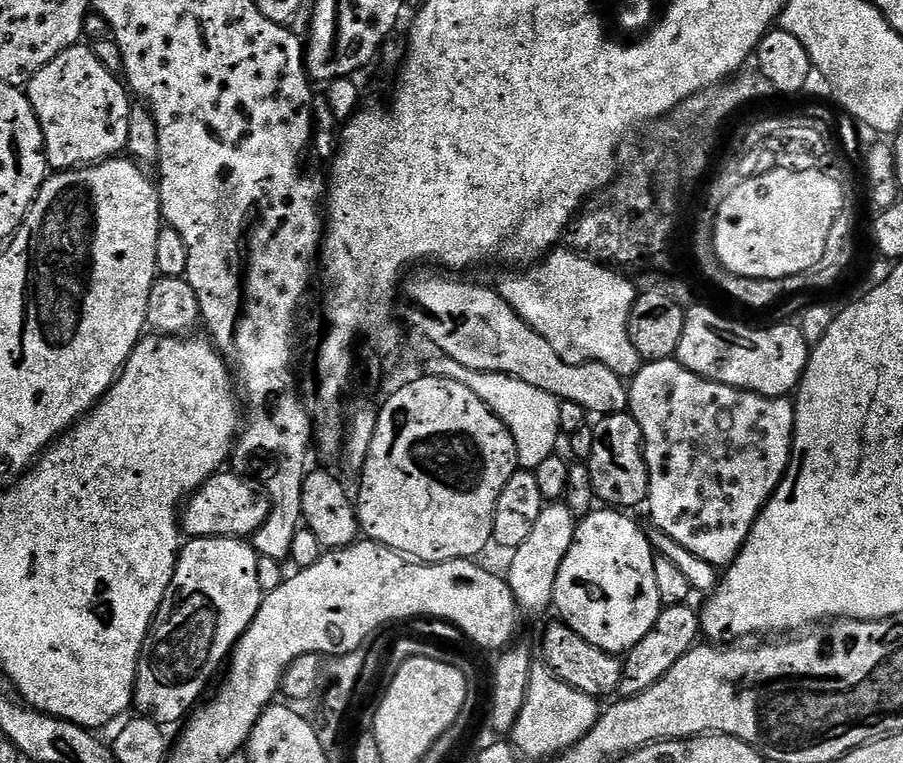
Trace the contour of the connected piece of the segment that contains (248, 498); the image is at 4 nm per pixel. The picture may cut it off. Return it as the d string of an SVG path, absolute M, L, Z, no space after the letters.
M221 470L188 497L182 508L182 532L185 537L198 540L207 536L251 538L262 522L266 522L269 507L268 497L245 477L231 470Z

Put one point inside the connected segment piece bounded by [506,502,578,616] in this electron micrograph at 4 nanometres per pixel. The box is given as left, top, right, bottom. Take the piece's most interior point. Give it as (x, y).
(531, 574)

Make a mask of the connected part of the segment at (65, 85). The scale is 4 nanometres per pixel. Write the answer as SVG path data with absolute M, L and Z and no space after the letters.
M79 43L73 48L62 50L62 54L42 66L42 70L38 70L38 74L34 74L26 86L28 101L42 130L44 157L48 159L48 167L52 170L79 168L101 160L110 160L119 157L128 147L130 114L134 107L129 89L117 73L106 70L106 66L98 62L91 47L84 47L83 43Z

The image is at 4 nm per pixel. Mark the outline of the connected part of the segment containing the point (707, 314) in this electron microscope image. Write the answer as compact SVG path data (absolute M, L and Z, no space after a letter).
M693 303L684 314L682 342L678 342L674 357L679 364L702 378L731 388L741 388L744 392L757 392L759 396L784 398L795 393L801 378L804 377L810 351L810 345L795 323L776 324L773 328L747 328L736 320L727 320L722 313L715 312L704 304L695 304Z

